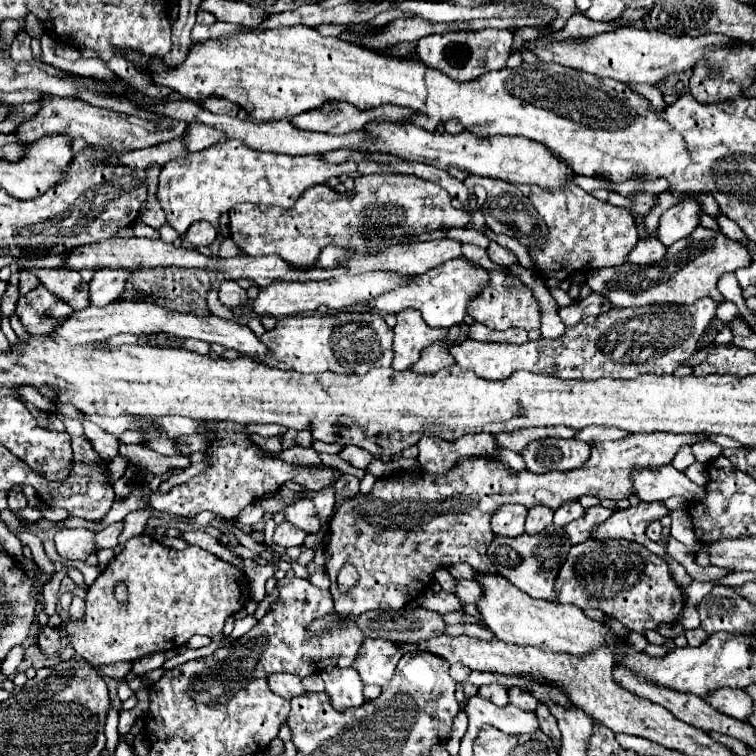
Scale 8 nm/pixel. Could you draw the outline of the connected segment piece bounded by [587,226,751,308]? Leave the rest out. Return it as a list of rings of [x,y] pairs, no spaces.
[[[697,226],[695,232],[683,240],[677,240],[667,248],[667,254],[657,264],[621,264],[615,268],[589,270],[589,288],[611,302],[611,308],[639,308],[647,304],[693,304],[703,296],[711,296],[717,302],[725,302],[718,291],[717,280],[723,272],[735,272],[749,266],[751,256],[745,246],[729,240],[721,232]]]

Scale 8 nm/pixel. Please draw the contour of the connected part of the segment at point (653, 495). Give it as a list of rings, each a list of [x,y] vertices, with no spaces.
[[[671,464],[659,468],[643,468],[633,472],[633,492],[643,502],[667,500],[671,496],[683,496],[689,502],[703,500],[705,488],[691,482],[683,472],[675,470]]]

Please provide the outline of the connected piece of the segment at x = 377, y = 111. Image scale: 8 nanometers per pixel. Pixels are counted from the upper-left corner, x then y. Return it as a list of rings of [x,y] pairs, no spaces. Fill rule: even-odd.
[[[339,102],[333,106],[323,106],[323,108],[315,108],[311,112],[303,112],[295,118],[291,118],[291,124],[295,124],[301,130],[313,130],[313,132],[331,132],[331,134],[343,134],[343,132],[351,132],[351,130],[359,130],[363,128],[367,122],[371,120],[389,120],[389,122],[397,122],[397,120],[405,120],[407,116],[411,116],[409,108],[373,108],[373,110],[359,110],[347,102]]]

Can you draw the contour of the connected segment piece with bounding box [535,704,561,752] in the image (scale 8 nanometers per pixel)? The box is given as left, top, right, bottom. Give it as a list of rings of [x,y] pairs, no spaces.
[[[539,704],[535,716],[539,716],[539,726],[541,726],[541,730],[555,740],[555,748],[557,748],[557,752],[559,752],[561,732],[559,732],[559,728],[557,728],[557,724],[555,724],[555,716],[551,716],[551,712],[547,712],[547,706],[545,706],[545,704]]]

